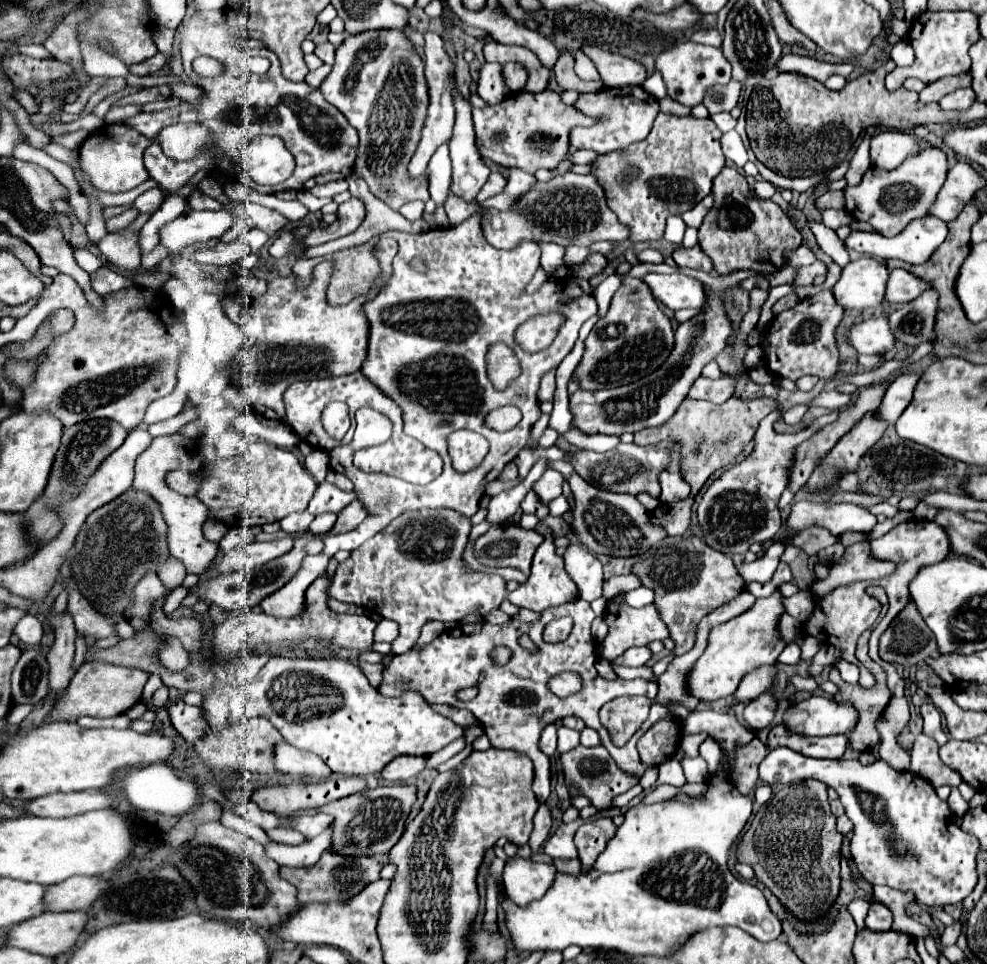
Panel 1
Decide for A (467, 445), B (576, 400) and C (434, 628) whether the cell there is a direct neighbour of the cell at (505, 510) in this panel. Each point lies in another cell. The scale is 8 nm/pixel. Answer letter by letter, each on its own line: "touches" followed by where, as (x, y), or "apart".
A: apart
B: apart
C: apart

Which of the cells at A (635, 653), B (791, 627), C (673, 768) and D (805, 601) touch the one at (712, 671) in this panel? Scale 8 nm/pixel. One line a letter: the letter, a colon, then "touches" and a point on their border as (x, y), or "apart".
A: apart
B: touches (778, 630)
C: apart
D: touches (782, 604)

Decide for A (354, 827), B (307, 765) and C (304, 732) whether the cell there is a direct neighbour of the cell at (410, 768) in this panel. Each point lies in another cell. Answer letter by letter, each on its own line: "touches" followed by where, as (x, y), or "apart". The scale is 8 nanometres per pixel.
A: touches (397, 782)
B: apart
C: touches (404, 754)

